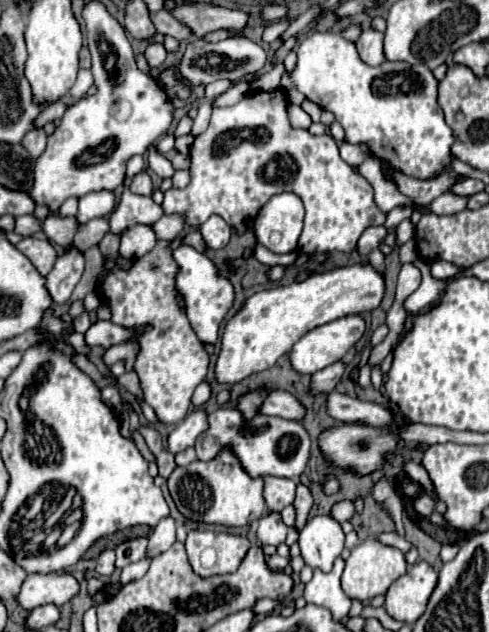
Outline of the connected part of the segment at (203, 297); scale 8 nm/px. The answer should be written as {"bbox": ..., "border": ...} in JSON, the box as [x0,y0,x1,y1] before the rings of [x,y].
{"bbox":[172,245,234,343],"border":[[[180,245],[178,249],[172,251],[172,257],[178,265],[176,289],[185,300],[187,317],[194,333],[202,343],[216,343],[220,321],[224,319],[224,315],[228,313],[234,301],[232,283],[228,281],[228,277],[220,275],[216,265],[204,253],[196,251],[194,247]]]}

